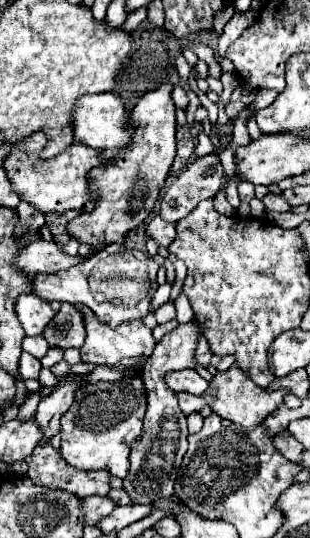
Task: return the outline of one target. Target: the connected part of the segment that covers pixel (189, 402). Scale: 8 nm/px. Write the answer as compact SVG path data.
M178 394L178 402L180 402L180 408L186 416L200 412L208 404L206 396L194 396L194 394Z

